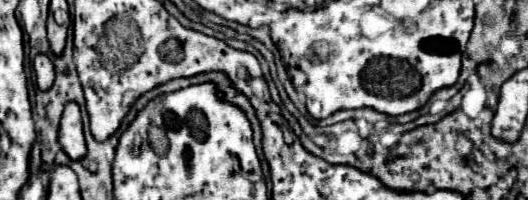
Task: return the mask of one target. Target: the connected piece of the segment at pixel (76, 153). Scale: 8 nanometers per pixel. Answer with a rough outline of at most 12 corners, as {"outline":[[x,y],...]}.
{"outline":[[67,103],[59,143],[79,161],[87,155],[81,113],[77,103]]}

